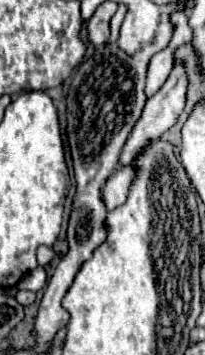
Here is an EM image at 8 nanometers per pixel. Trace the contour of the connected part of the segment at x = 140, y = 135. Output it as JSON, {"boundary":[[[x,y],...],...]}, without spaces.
{"boundary":[[[176,59],[176,61],[174,61],[174,67],[172,67],[172,73],[170,73],[170,77],[166,79],[166,83],[158,89],[156,95],[152,95],[152,97],[146,101],[146,107],[144,107],[144,111],[142,111],[142,117],[138,119],[136,127],[132,129],[128,141],[126,141],[124,149],[122,149],[122,155],[120,155],[120,163],[122,163],[122,165],[130,165],[132,159],[134,159],[150,141],[158,139],[162,133],[166,133],[166,131],[178,121],[178,117],[182,115],[182,111],[184,111],[184,107],[186,107],[186,91],[188,91],[188,75],[186,75],[186,71],[184,71],[182,59]]]}

